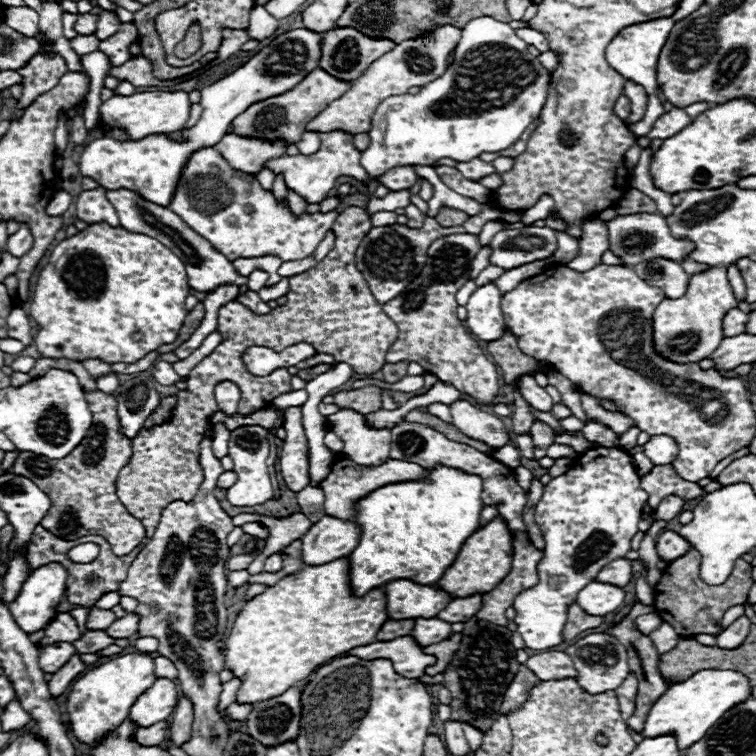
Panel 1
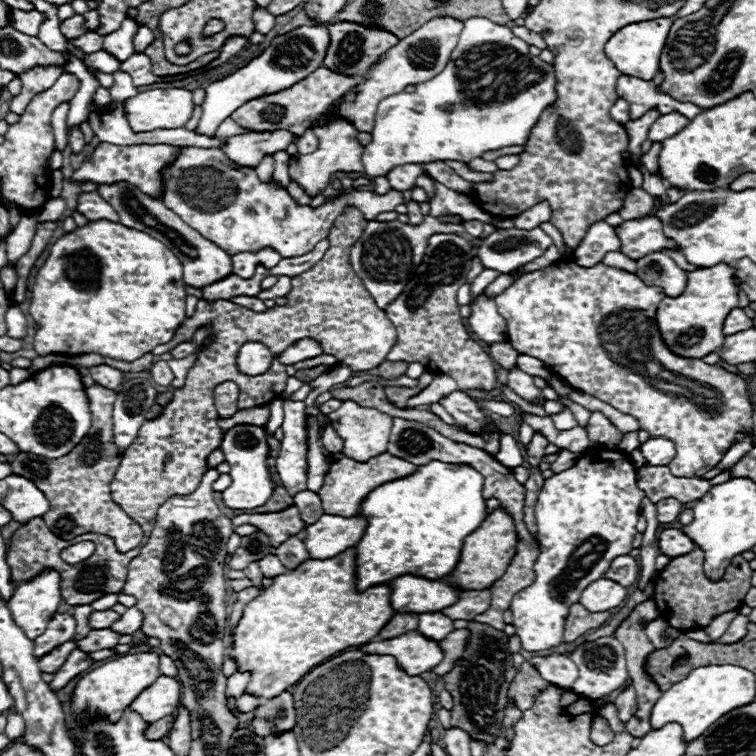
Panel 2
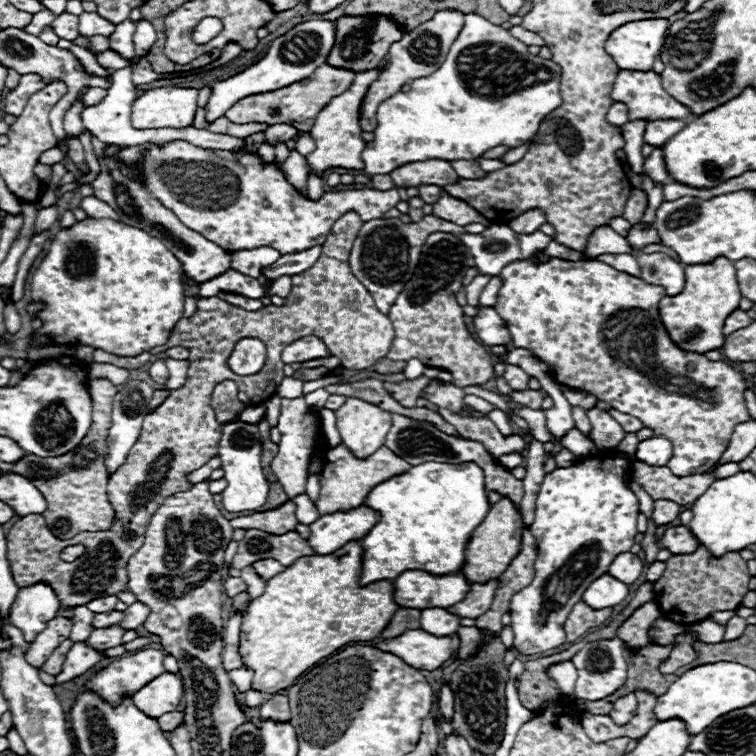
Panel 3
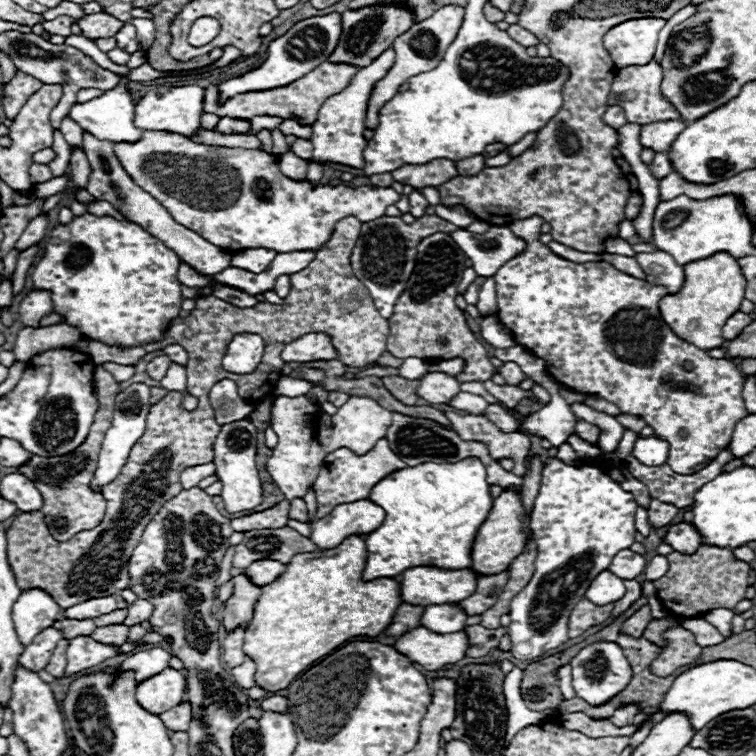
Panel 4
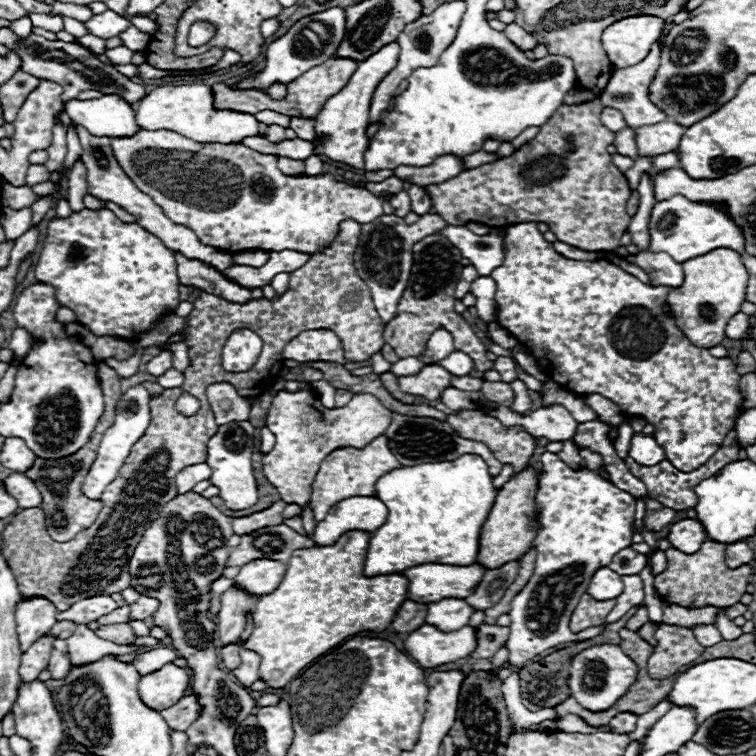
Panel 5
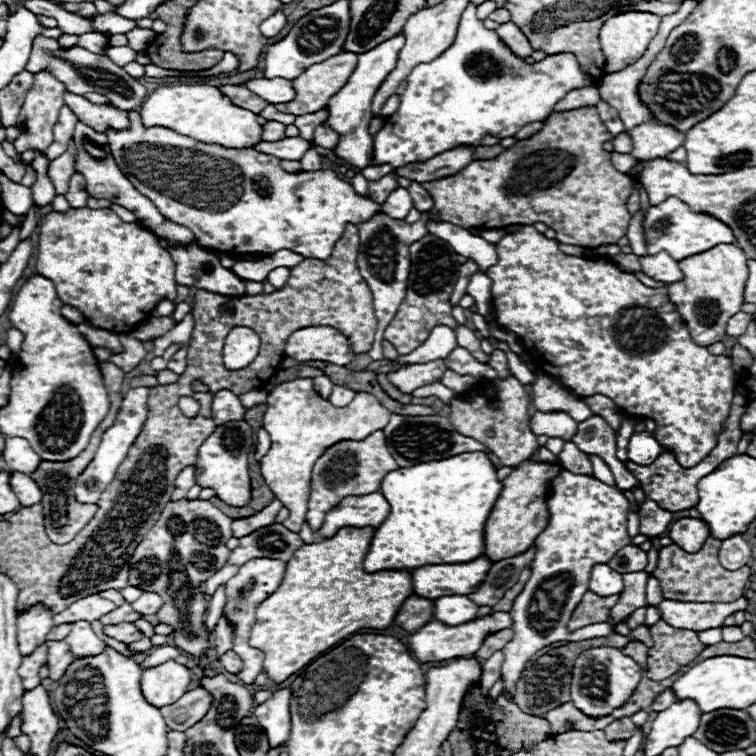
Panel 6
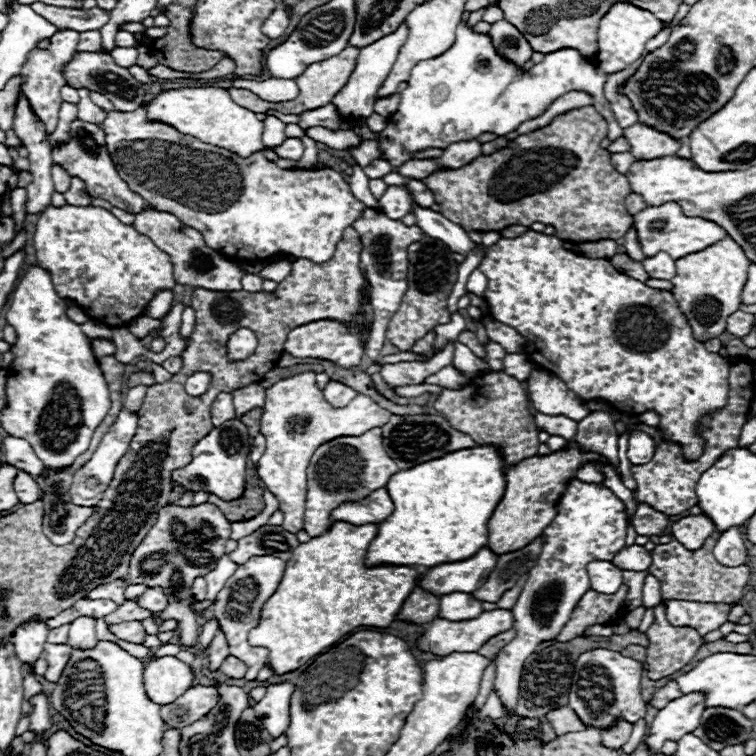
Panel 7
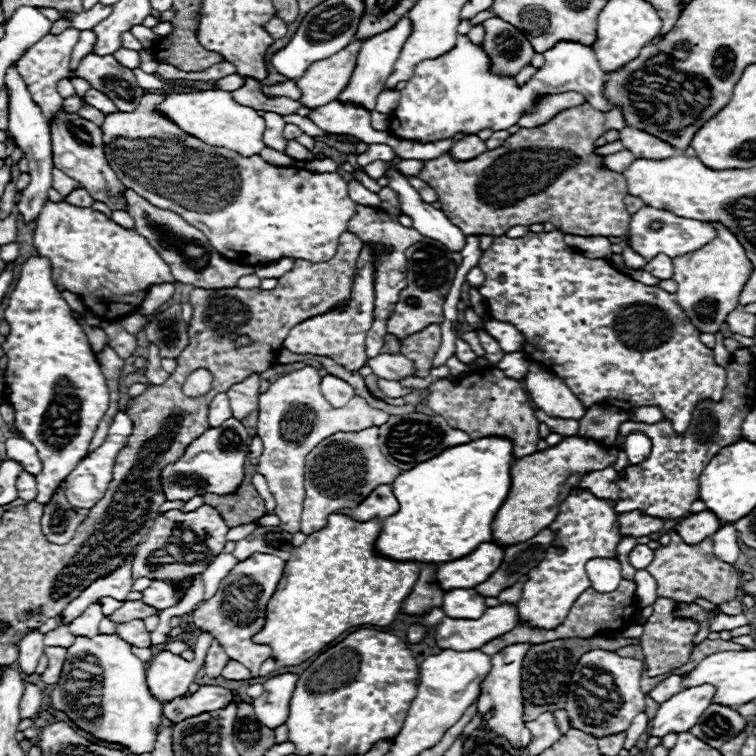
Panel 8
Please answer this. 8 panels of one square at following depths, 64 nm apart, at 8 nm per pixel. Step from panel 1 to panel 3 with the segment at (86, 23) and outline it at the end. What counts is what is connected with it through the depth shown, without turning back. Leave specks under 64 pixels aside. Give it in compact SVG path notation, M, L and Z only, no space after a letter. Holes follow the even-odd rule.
M60 14L50 26L52 26L54 34L60 36L60 38L74 40L74 38L80 36L80 32L78 32L78 16L72 16L72 14Z

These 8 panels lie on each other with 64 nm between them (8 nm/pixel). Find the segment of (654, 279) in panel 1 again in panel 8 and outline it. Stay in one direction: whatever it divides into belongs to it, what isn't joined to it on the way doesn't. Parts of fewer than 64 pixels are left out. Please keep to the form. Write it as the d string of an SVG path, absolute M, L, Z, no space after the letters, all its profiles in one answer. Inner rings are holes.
M656 256L656 258L652 258L652 260L644 266L644 270L650 272L652 276L660 278L660 280L668 280L668 278L672 278L672 274L674 274L672 258L668 258L668 256Z

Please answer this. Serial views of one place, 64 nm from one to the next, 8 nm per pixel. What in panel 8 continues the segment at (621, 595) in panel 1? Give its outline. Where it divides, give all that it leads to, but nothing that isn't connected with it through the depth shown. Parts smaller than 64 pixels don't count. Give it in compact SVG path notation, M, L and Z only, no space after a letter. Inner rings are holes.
M592 558L586 564L588 578L596 592L612 592L618 588L618 560L616 558Z

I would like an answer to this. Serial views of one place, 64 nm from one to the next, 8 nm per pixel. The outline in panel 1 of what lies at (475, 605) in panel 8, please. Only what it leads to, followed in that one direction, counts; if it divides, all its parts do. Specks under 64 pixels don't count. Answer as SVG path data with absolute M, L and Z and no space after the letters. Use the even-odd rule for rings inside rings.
M434 616L434 618L416 618L416 628L410 634L422 646L428 646L428 644L436 644L436 642L448 638L450 632L452 632L450 624Z

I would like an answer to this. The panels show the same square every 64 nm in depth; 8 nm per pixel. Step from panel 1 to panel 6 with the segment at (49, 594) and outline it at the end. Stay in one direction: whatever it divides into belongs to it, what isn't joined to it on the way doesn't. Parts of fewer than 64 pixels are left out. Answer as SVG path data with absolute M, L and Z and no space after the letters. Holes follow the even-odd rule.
M36 606L18 616L18 650L22 656L30 656L38 646L46 642L46 634L52 630L52 612Z

